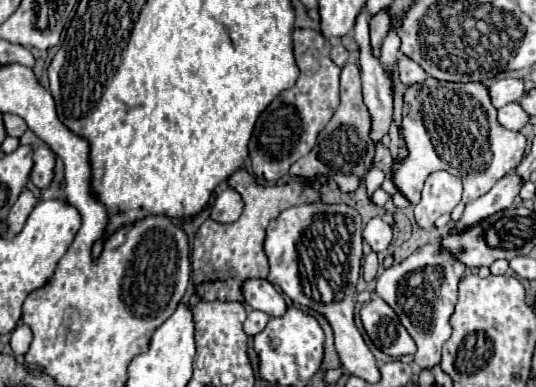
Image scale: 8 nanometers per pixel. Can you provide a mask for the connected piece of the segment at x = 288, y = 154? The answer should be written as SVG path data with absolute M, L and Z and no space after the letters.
M293 30L293 46L295 46L295 64L301 74L297 84L289 90L283 90L257 118L255 130L249 140L249 158L253 174L259 180L275 182L285 176L299 158L309 154L309 150L317 144L319 132L331 120L335 108L339 106L339 74L341 68L333 64L329 58L329 42L317 30Z

